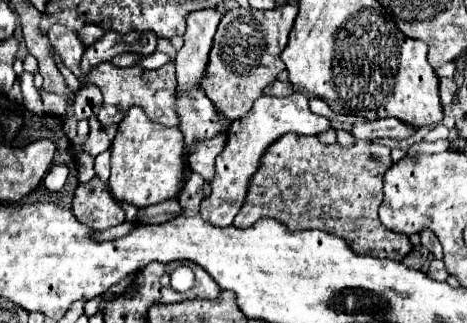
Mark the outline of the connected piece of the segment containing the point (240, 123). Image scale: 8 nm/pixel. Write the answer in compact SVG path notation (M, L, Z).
M292 93L288 97L260 97L258 101L254 101L246 117L232 121L230 129L226 131L228 139L216 161L214 181L210 181L212 191L200 203L200 217L218 227L232 225L234 217L238 215L238 209L244 205L246 189L250 187L252 175L260 169L260 159L266 149L286 133L318 135L328 129L328 119L312 113L308 107L308 99L302 93Z

